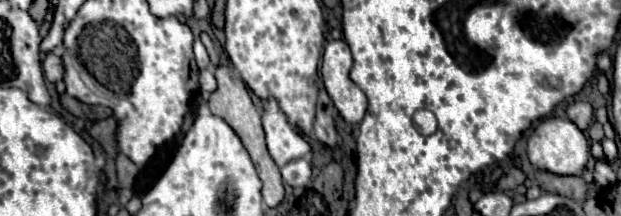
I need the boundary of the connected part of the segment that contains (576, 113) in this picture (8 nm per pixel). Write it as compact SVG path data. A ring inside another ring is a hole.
M574 101L574 103L570 103L570 105L566 107L566 113L568 113L568 117L570 117L582 131L586 131L588 125L592 123L592 113L594 113L594 109L592 109L592 105L590 105L588 101Z

